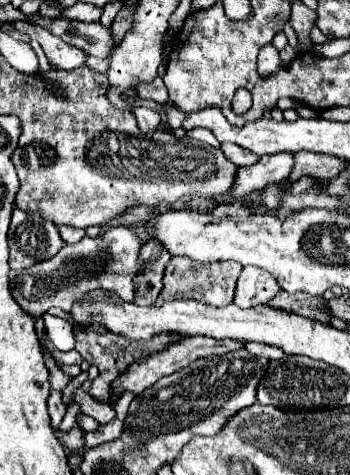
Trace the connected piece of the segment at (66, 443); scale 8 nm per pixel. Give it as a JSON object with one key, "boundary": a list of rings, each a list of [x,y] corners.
{"boundary":[[[75,425],[75,427],[73,427],[71,431],[67,431],[67,433],[57,433],[57,437],[59,437],[59,441],[63,443],[63,447],[67,449],[67,453],[73,453],[73,451],[77,451],[77,449],[83,447],[83,443],[85,443],[83,435],[85,435],[85,431],[83,431],[79,425]]]}

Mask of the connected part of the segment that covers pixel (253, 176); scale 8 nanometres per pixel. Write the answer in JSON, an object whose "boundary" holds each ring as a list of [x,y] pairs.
{"boundary":[[[279,153],[279,155],[265,155],[259,163],[251,167],[239,167],[237,181],[235,181],[235,199],[247,195],[255,189],[263,189],[267,183],[277,183],[289,177],[293,169],[293,155]]]}

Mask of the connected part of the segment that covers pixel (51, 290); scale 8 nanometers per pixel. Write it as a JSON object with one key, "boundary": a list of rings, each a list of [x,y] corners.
{"boundary":[[[115,227],[99,237],[83,237],[79,243],[67,243],[63,249],[43,261],[35,263],[29,269],[11,271],[11,293],[13,299],[33,317],[41,317],[51,307],[59,307],[65,313],[71,313],[71,307],[75,299],[83,299],[83,295],[89,295],[95,289],[101,289],[105,293],[113,293],[125,303],[133,303],[135,299],[135,277],[143,271],[141,261],[141,241],[137,235],[127,227]]]}

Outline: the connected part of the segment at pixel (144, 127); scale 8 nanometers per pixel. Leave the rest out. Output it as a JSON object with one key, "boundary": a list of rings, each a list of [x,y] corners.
{"boundary":[[[137,107],[137,109],[133,111],[133,115],[135,115],[137,125],[139,125],[139,129],[141,129],[143,133],[153,133],[153,131],[159,129],[161,117],[159,117],[155,111],[145,109],[145,107]]]}

